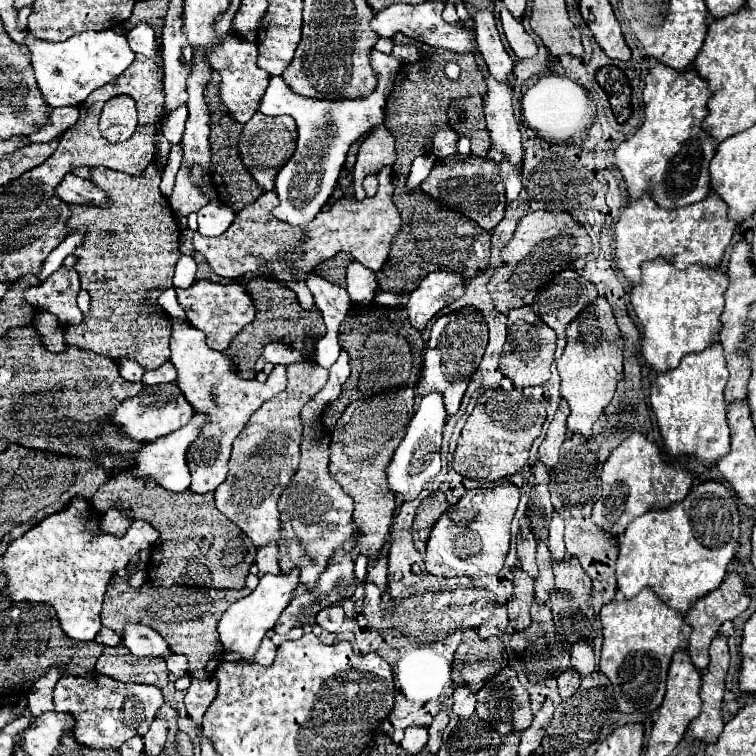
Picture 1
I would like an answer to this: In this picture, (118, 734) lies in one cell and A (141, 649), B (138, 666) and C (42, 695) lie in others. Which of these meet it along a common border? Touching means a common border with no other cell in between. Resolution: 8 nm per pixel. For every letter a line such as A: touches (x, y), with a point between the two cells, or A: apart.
A: apart
B: touches (131, 682)
C: touches (52, 692)

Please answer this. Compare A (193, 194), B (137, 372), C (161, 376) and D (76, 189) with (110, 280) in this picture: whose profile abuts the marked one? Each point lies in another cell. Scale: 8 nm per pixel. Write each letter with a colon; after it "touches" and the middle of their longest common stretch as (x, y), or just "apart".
A: touches (170, 206)
B: touches (133, 360)
C: touches (159, 366)
D: touches (93, 205)

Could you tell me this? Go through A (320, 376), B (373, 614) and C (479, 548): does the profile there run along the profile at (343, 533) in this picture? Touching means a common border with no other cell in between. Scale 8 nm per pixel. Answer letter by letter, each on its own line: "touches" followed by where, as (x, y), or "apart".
A: touches (298, 462)
B: apart
C: apart

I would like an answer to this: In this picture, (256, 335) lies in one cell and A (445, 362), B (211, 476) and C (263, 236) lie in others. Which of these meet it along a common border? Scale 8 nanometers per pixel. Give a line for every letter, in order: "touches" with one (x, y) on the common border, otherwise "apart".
A: apart
B: touches (236, 366)
C: touches (265, 277)

